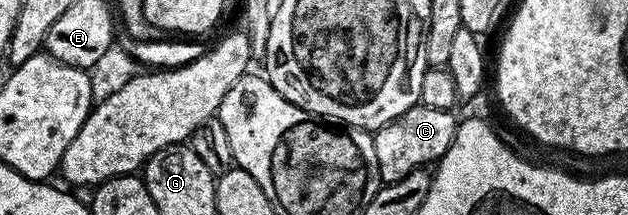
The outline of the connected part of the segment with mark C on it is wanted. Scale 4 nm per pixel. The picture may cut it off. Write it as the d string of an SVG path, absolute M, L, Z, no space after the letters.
M420 105L407 109L398 119L372 132L375 161L379 161L382 184L397 183L413 170L436 164L447 153L457 135L458 116L453 111L427 109Z

